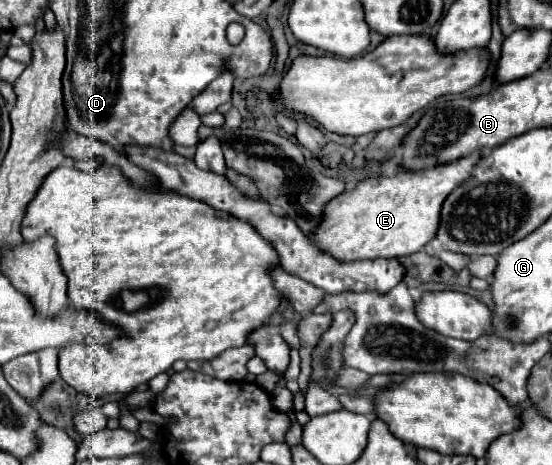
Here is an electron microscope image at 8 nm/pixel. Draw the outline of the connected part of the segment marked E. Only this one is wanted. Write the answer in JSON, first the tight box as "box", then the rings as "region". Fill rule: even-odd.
{"box":[313,151,481,261],"region":[[[477,151],[461,159],[455,159],[453,163],[443,163],[431,169],[421,169],[421,171],[401,169],[393,177],[369,177],[359,181],[353,191],[343,191],[341,195],[329,201],[321,225],[313,231],[315,245],[339,261],[359,261],[359,259],[377,259],[377,257],[395,259],[421,251],[435,237],[435,229],[439,227],[439,209],[443,207],[447,193],[451,193],[451,189],[459,187],[463,181],[467,181],[467,177],[471,177],[479,159],[481,153]]]}

